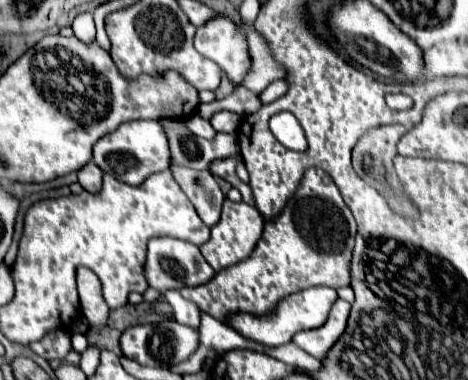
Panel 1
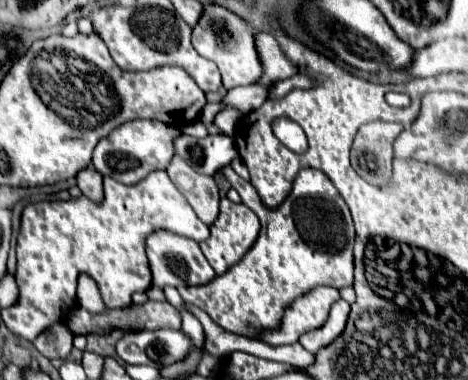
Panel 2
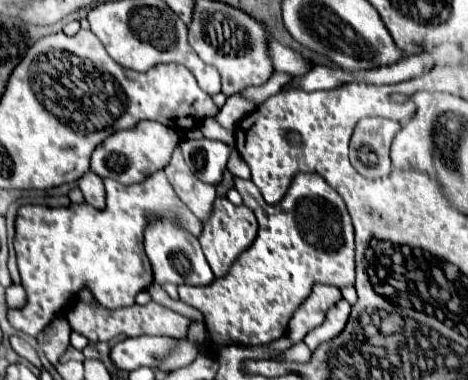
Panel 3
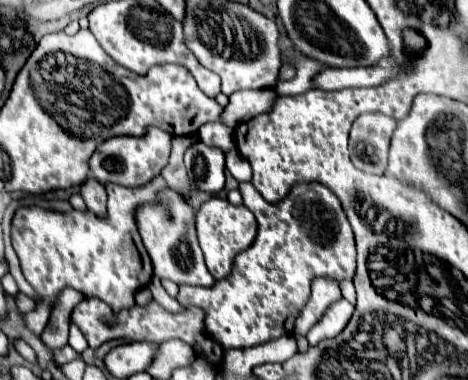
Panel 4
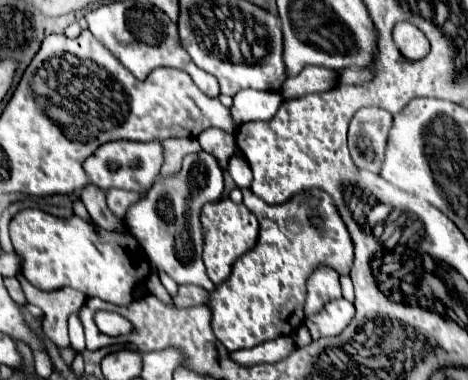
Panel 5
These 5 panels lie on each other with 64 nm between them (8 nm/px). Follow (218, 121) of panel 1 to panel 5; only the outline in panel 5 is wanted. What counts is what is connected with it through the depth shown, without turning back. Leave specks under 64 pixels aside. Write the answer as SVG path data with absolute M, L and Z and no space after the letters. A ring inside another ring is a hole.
M244 90L244 92L238 92L238 96L234 98L230 112L238 125L252 122L252 120L268 122L278 112L282 102L284 98L278 92Z

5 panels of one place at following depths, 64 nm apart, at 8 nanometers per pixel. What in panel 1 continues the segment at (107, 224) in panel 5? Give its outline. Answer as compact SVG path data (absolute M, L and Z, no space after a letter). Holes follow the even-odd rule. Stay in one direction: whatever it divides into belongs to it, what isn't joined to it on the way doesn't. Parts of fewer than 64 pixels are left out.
M88 162L82 170L78 170L78 182L86 192L96 194L102 188L102 170L94 162Z

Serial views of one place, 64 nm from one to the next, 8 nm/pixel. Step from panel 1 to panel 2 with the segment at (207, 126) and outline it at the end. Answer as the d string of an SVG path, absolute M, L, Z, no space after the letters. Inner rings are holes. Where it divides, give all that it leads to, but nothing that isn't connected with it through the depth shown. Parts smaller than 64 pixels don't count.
M196 120L194 124L188 124L186 128L182 128L182 132L188 136L194 136L194 138L206 138L208 136L208 132L200 120Z

